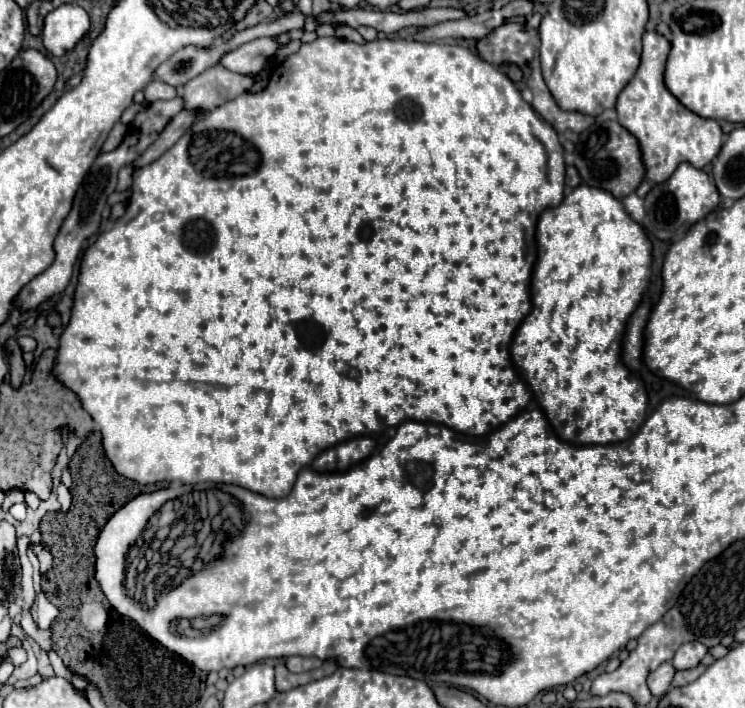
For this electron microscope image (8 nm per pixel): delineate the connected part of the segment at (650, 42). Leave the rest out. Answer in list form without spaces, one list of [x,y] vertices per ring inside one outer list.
[[[658,32],[644,34],[642,62],[634,78],[620,92],[616,102],[618,122],[638,138],[650,182],[664,182],[680,162],[690,162],[694,168],[706,166],[722,146],[722,128],[716,120],[702,118],[688,110],[664,84],[664,66],[670,54],[670,40]]]

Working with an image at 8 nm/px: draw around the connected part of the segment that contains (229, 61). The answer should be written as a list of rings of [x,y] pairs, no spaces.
[[[258,38],[226,52],[218,64],[236,74],[256,74],[266,66],[268,58],[276,54],[276,50],[278,44],[274,38]]]

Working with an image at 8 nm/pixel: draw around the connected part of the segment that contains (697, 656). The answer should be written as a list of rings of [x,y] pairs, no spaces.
[[[688,642],[688,644],[682,644],[676,652],[676,656],[672,658],[672,666],[676,670],[688,670],[688,668],[694,668],[700,664],[700,660],[706,656],[708,648],[700,642]]]

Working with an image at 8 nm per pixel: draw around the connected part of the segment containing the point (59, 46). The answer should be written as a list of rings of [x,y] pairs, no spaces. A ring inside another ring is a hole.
[[[62,4],[46,16],[42,30],[44,46],[54,56],[62,56],[68,50],[72,50],[88,30],[90,30],[90,16],[82,6]]]

